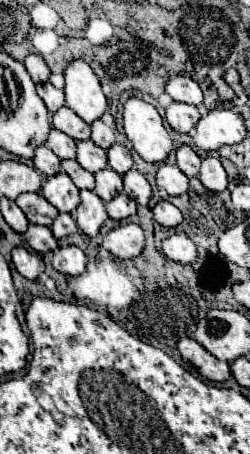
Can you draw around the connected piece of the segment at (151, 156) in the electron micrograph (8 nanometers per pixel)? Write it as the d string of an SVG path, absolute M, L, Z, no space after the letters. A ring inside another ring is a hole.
M132 96L126 100L122 116L124 132L134 150L146 162L164 162L172 150L172 138L166 132L158 110L150 102Z

